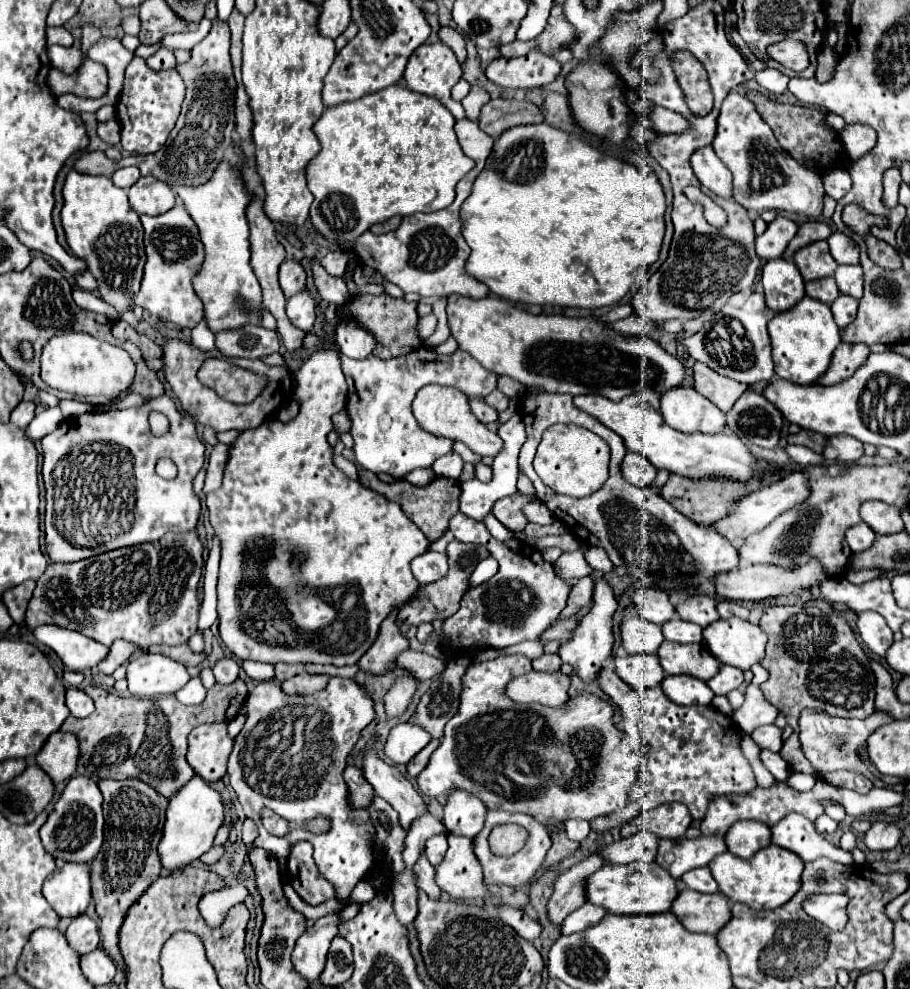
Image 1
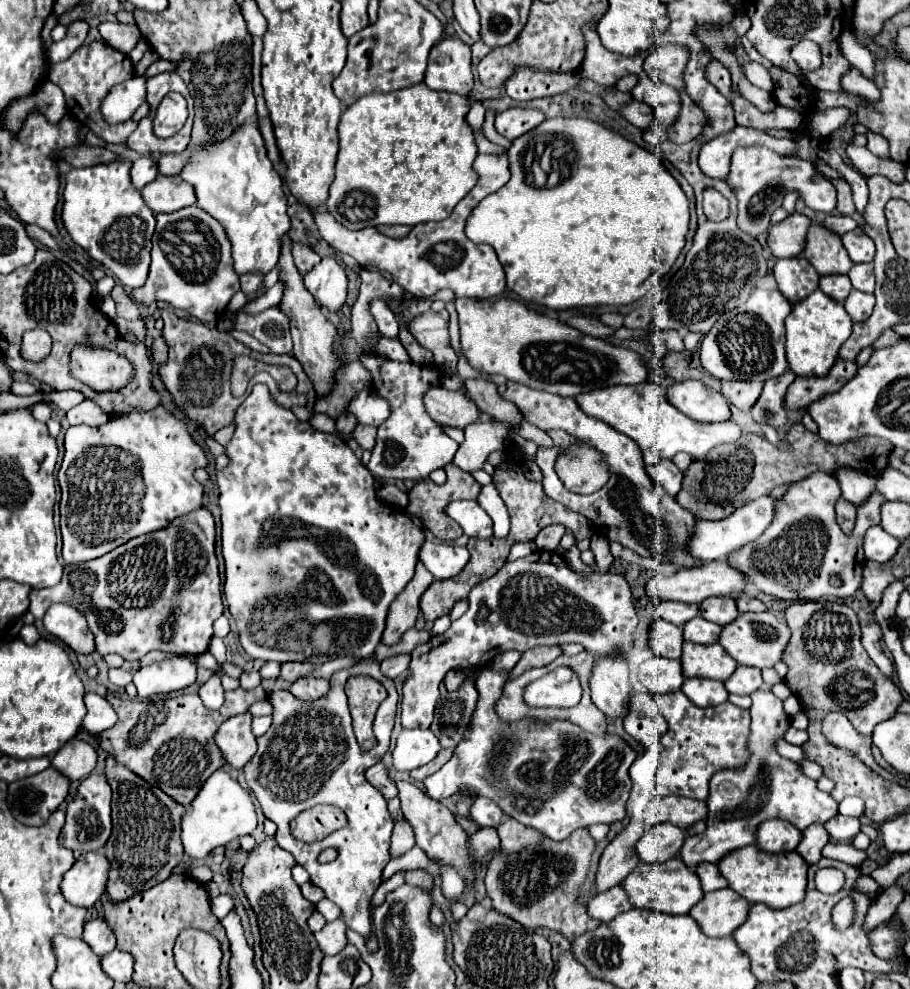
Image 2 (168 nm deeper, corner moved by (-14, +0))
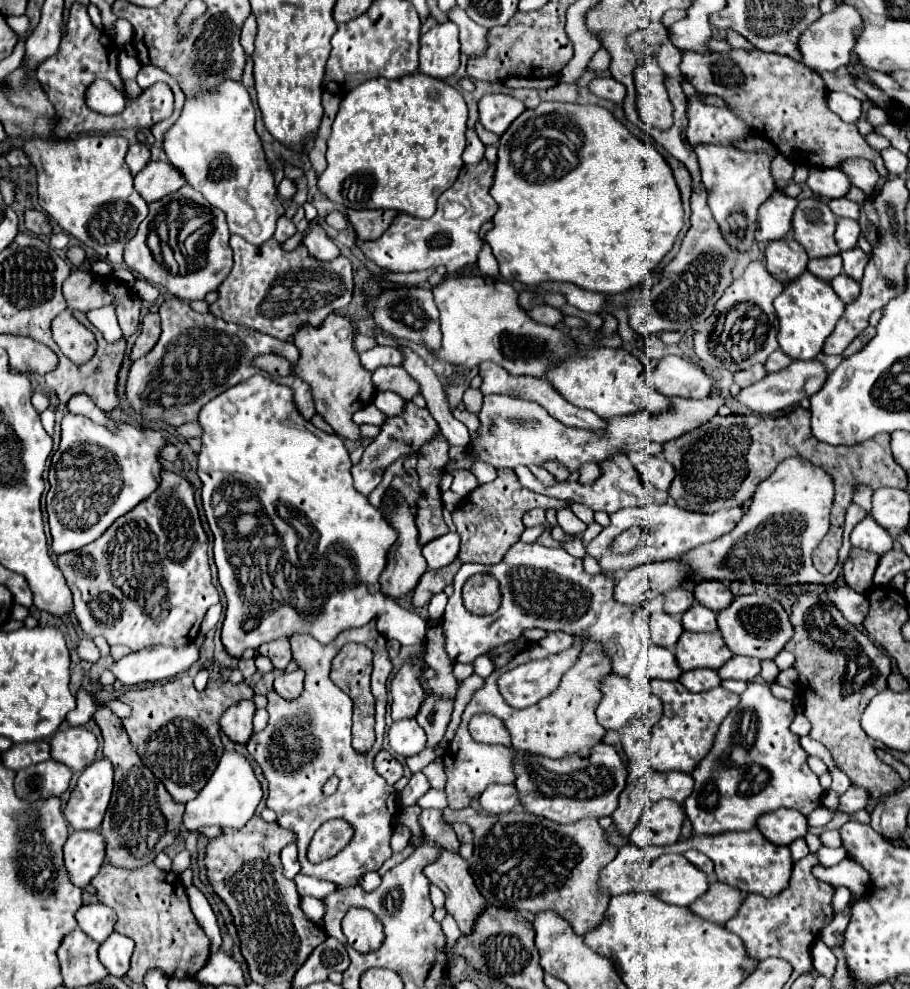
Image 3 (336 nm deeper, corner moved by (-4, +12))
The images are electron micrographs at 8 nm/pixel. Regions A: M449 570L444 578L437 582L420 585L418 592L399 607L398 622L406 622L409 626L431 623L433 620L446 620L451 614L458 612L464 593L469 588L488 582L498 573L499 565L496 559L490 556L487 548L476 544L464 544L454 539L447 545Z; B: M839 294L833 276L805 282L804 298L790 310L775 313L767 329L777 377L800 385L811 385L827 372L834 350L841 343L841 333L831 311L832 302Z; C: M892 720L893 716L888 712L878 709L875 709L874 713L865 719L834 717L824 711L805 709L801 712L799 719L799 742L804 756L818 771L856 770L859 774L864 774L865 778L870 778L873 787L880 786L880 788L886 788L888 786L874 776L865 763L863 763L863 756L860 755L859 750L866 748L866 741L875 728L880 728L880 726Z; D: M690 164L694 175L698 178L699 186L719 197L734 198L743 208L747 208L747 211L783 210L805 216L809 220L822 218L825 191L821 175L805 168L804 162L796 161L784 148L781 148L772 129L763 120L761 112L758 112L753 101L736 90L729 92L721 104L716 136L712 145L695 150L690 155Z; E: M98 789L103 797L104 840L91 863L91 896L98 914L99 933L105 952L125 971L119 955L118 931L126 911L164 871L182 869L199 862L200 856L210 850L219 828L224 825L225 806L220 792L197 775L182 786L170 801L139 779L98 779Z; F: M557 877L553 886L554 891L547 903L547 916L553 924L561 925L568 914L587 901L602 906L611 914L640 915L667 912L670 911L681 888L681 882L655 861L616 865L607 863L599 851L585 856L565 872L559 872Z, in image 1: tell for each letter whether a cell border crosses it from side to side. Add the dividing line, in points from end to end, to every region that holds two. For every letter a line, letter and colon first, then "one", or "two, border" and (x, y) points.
A: two, border (489, 556), (484, 557), (469, 574), (467, 580), (469, 587)
B: two, border (805, 296), (808, 295), (830, 305)
C: one
D: two, border (712, 145), (715, 154), (730, 172), (733, 197)
E: two, border (169, 801), (164, 814), (165, 820), (161, 839), (157, 846), (159, 860), (164, 870)
F: two, border (606, 862), (586, 880), (585, 896), (587, 900)

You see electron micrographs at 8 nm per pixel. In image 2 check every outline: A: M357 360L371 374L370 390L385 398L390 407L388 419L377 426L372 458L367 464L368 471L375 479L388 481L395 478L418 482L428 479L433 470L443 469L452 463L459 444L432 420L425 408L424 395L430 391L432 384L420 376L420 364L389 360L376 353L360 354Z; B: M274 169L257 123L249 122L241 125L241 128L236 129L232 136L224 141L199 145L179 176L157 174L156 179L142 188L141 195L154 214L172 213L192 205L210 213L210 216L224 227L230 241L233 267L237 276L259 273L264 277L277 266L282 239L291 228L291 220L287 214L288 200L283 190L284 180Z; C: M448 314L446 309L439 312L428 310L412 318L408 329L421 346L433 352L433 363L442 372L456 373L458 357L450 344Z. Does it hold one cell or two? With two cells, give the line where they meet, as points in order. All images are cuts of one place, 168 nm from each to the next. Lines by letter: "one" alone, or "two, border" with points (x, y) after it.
A: one
B: two, border (179, 174), (193, 188), (195, 204)
C: one

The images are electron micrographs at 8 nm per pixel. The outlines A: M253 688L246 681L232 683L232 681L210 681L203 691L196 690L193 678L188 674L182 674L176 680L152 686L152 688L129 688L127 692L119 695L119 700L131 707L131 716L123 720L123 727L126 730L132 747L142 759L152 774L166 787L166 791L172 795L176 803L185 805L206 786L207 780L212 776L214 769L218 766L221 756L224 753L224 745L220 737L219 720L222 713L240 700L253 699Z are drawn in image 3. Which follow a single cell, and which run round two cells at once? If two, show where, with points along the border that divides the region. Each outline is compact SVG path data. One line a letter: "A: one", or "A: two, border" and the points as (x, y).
A: one

